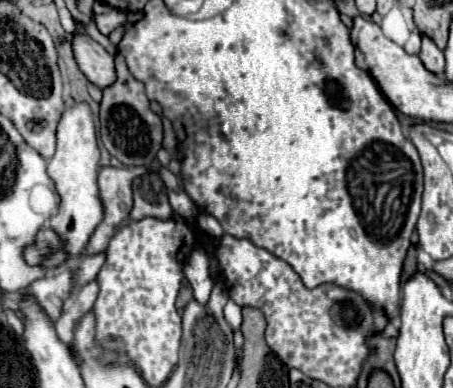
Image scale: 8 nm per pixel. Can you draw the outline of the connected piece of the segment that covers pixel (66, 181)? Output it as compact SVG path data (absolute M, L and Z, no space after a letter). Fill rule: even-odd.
M75 103L67 109L57 127L57 151L47 163L47 173L55 181L61 205L55 217L49 219L49 225L61 235L67 251L79 259L83 247L93 233L93 229L103 219L103 205L97 189L97 169L99 169L99 147L95 137L95 125L91 109L87 103Z

